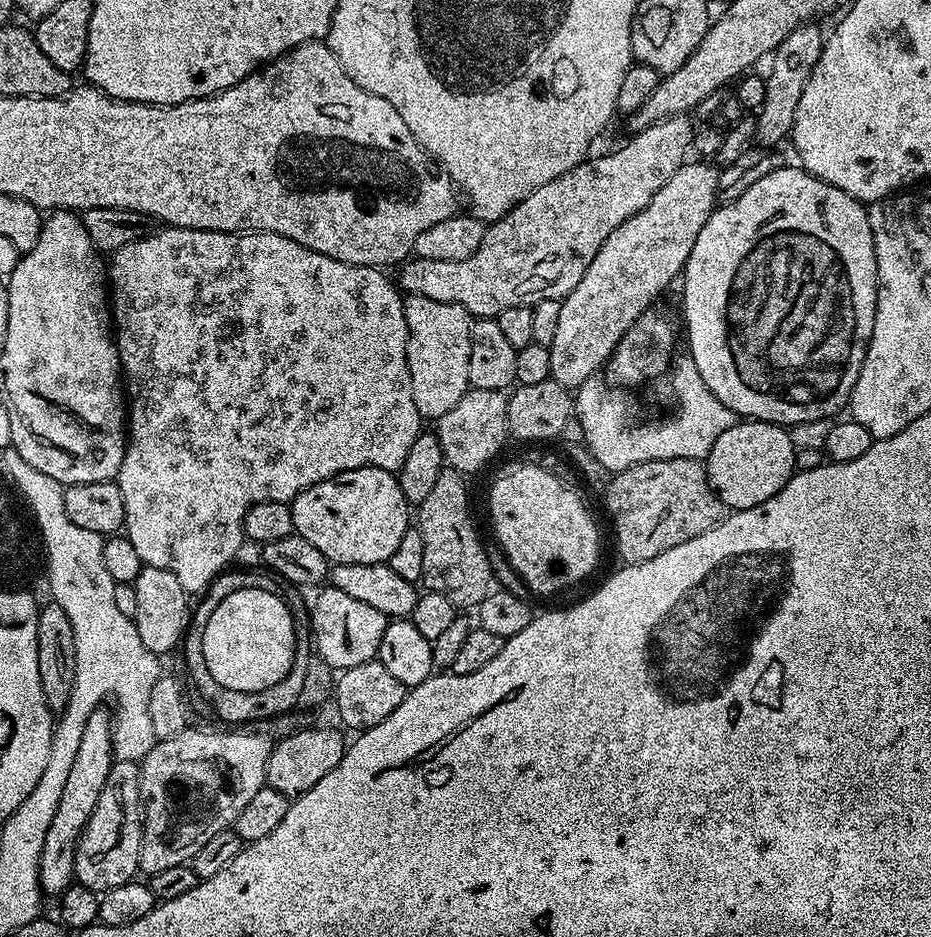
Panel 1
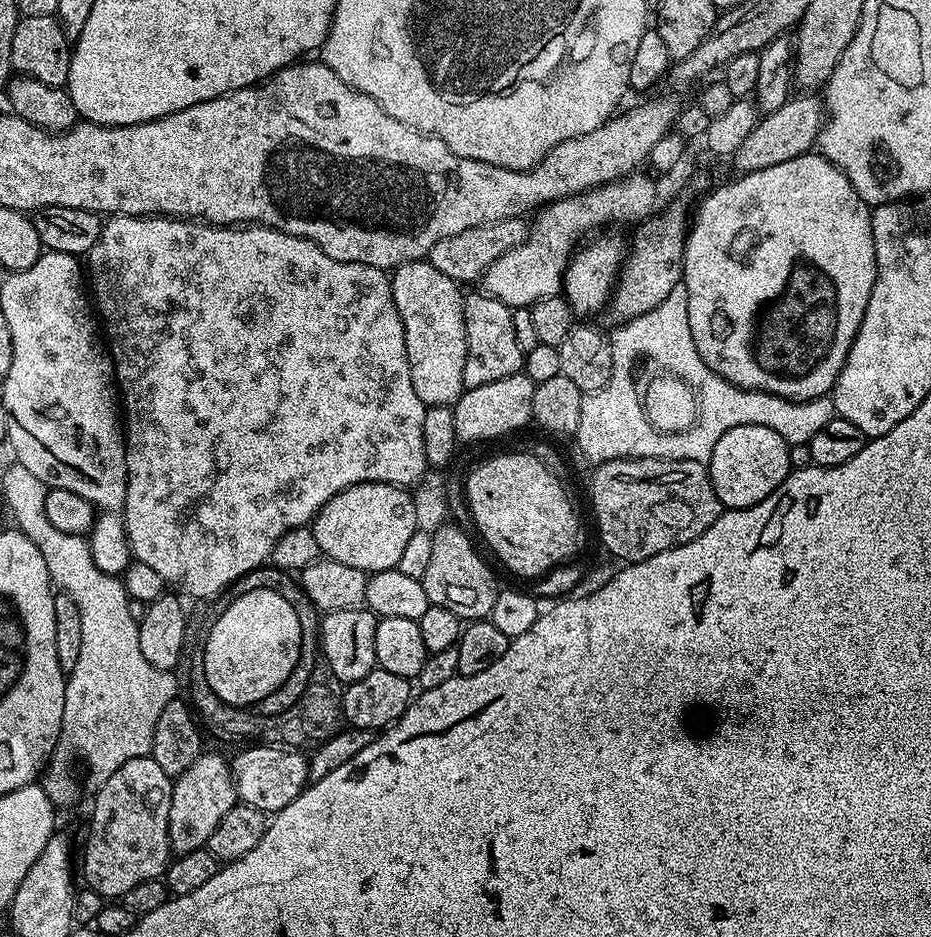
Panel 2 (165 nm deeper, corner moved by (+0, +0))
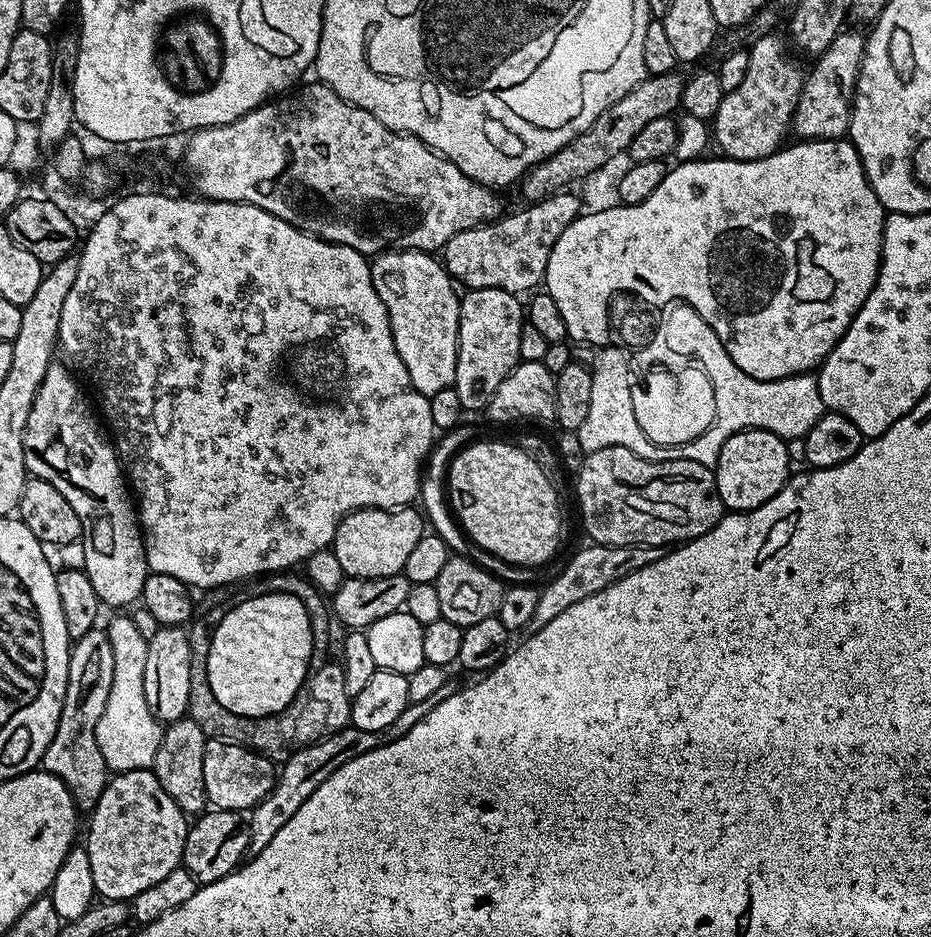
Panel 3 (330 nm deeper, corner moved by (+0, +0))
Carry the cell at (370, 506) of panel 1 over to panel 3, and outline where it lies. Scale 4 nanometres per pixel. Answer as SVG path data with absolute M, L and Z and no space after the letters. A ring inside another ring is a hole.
M415 507L402 508L359 508L342 518L338 530L331 542L331 550L342 565L345 577L382 578L383 576L399 576L406 566L406 557L414 551L418 538L426 535L426 521Z

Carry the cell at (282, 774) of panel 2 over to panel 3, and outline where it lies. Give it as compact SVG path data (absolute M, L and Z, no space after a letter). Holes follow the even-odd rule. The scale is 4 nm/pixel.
M206 739L206 754L202 754L202 782L206 782L206 798L213 809L247 813L270 794L277 775L277 765L251 748L231 744L228 740Z

